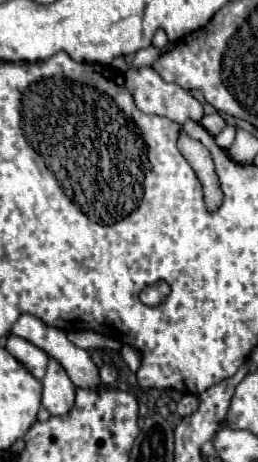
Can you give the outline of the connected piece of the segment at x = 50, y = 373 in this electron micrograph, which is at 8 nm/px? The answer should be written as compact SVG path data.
M53 357L47 365L47 375L43 379L43 407L51 415L65 415L73 407L75 385L71 383L67 371Z

